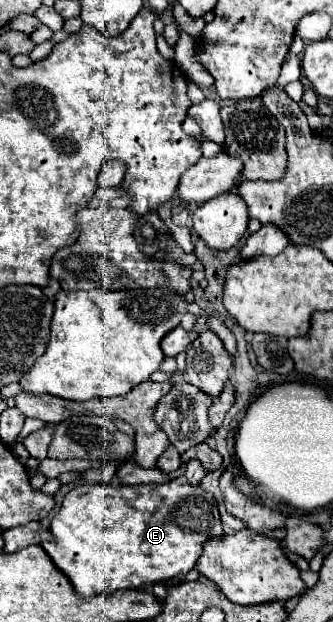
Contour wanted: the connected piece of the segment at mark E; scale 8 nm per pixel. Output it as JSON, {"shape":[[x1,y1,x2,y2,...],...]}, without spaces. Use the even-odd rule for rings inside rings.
{"shape":[[177,477,163,485,77,485,73,487,51,521,53,541,41,547,53,559,53,565,69,579,73,591,81,597,113,593,117,589,139,589,145,583,159,583,189,573,201,547,209,537,223,535,215,499,201,485,193,487,185,477]]}

